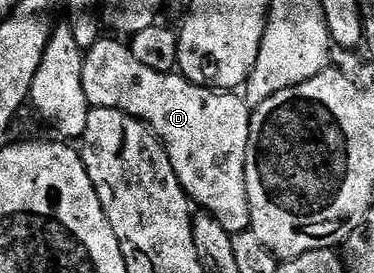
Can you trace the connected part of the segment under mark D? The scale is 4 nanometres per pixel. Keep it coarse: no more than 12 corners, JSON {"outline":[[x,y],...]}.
{"outline":[[85,52],[96,109],[143,121],[180,187],[230,234],[250,228],[251,106],[136,63]]}

